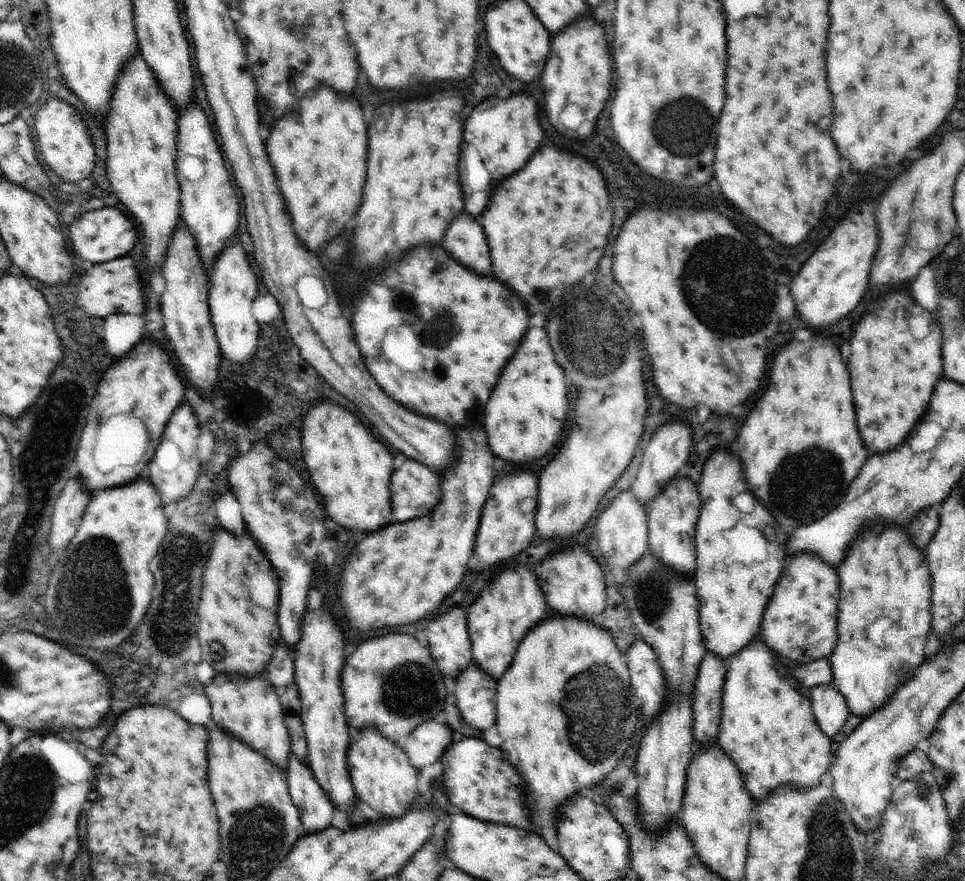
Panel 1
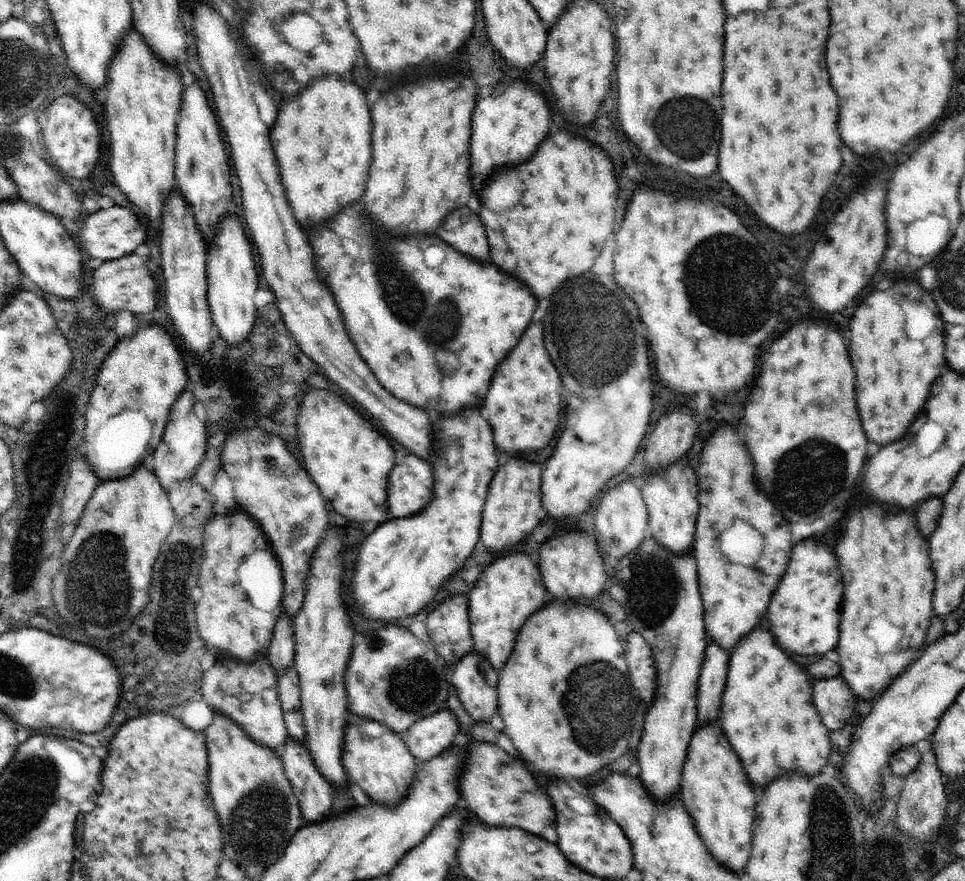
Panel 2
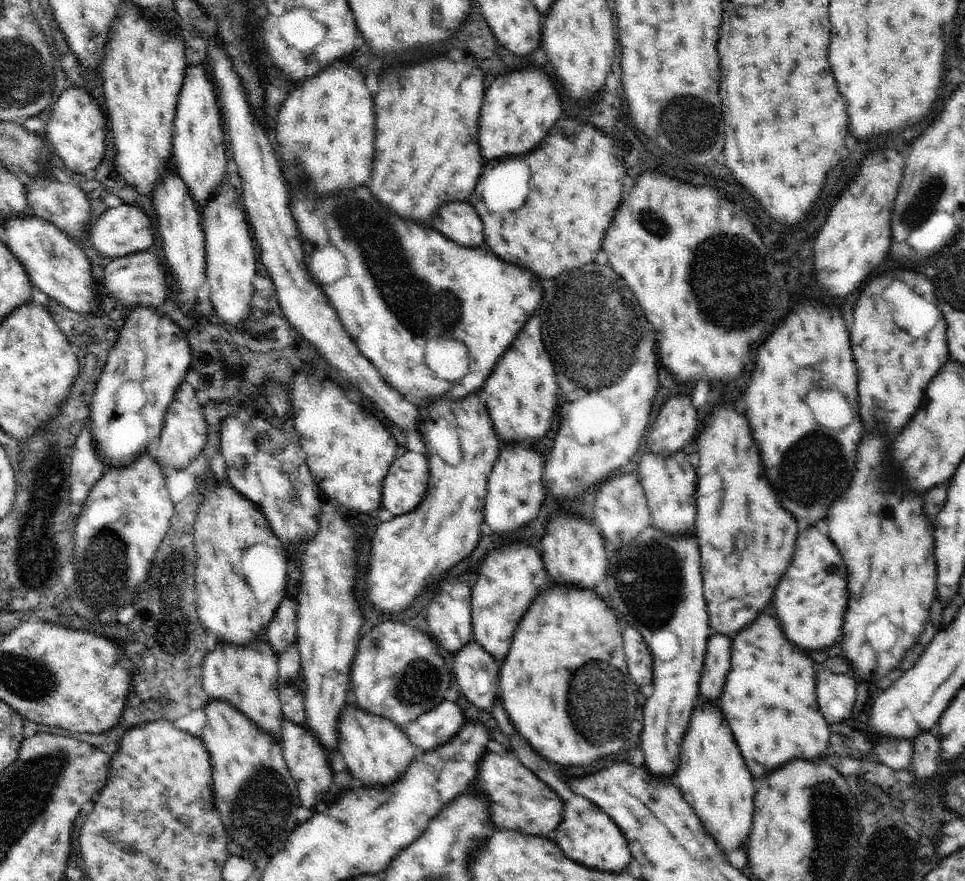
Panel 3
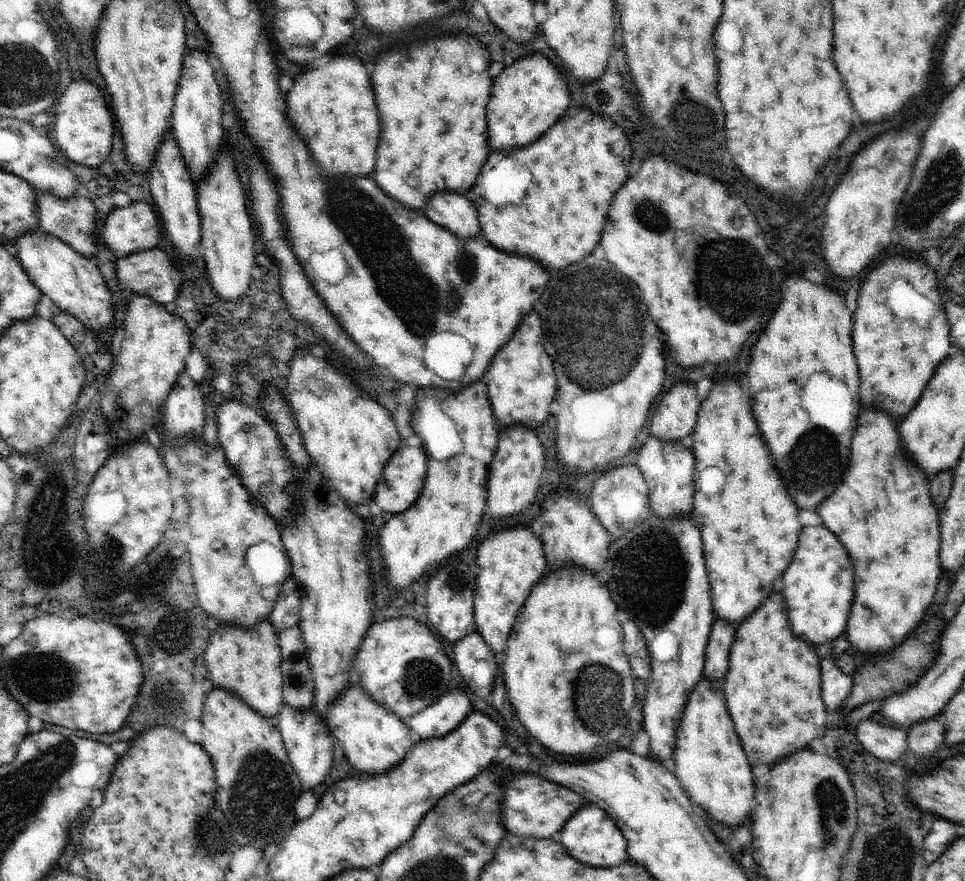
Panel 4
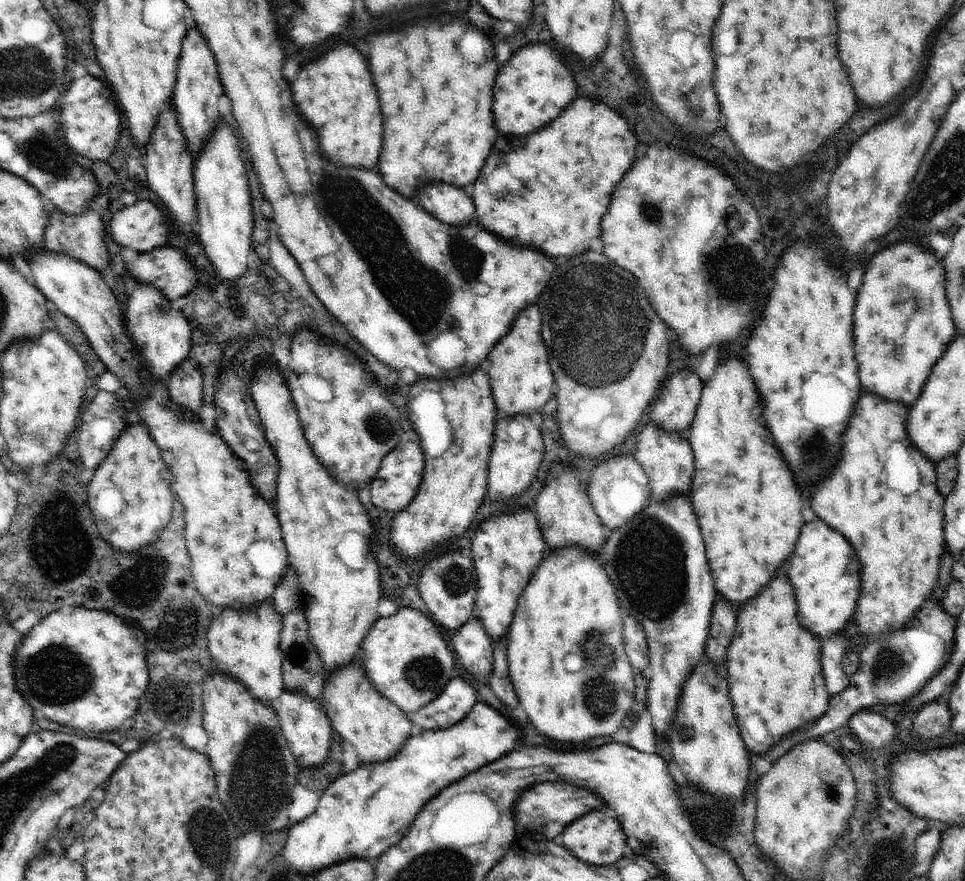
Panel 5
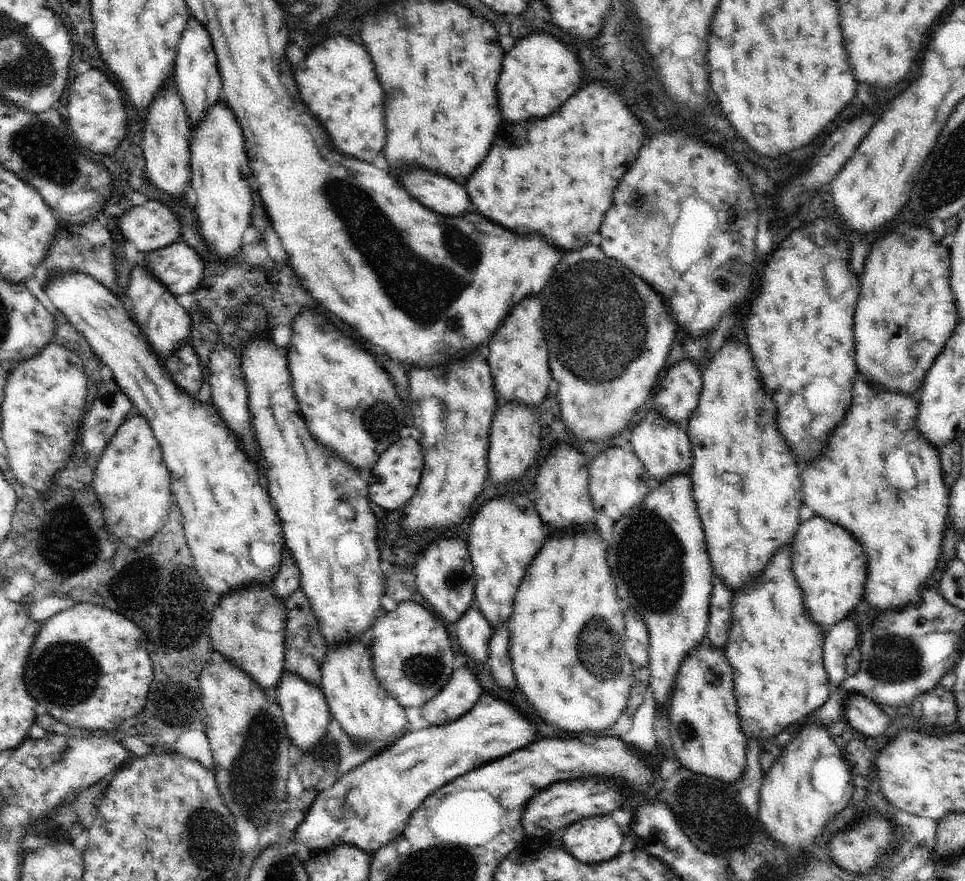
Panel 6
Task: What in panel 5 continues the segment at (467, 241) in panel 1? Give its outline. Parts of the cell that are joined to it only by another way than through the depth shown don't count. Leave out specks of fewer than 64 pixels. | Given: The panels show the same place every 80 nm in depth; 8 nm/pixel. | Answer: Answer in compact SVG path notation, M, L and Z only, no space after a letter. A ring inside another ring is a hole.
M426 184L414 198L438 220L449 225L467 225L475 216L471 197L462 188L450 184Z

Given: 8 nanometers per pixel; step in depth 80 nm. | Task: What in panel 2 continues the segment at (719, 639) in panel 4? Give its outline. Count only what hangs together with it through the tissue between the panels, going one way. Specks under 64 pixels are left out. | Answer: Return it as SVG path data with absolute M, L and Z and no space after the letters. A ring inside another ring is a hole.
M716 642L708 644L696 694L700 724L712 722L718 716L718 708L722 704L722 692L726 684L726 674L728 674L728 660L730 660L728 650L724 650Z

